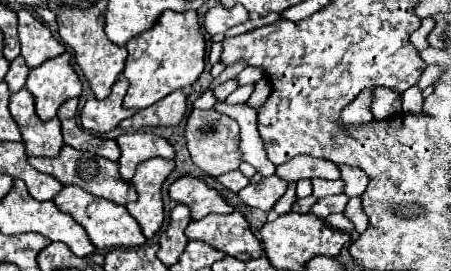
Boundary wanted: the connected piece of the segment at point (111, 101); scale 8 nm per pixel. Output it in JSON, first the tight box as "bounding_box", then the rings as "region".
{"bounding_box":[80,76,134,134],"region":[[[120,76],[114,86],[112,86],[112,92],[108,98],[104,100],[96,100],[96,98],[90,98],[84,108],[82,108],[82,114],[80,114],[80,120],[82,120],[82,126],[90,132],[96,132],[96,134],[104,134],[104,132],[110,132],[114,130],[124,118],[132,116],[134,110],[126,110],[122,108],[122,100],[124,100],[124,94],[128,90],[128,80],[124,76]]]}

